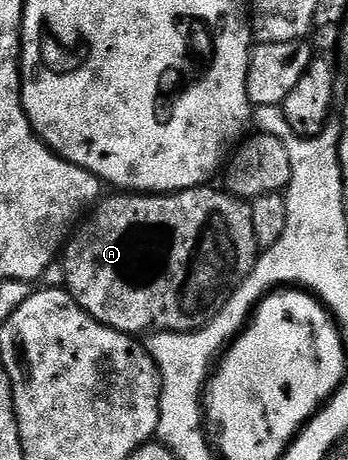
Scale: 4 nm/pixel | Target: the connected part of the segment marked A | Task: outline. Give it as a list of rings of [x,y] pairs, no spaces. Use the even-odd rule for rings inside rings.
[[[201,186],[187,188],[181,192],[158,192],[155,194],[112,194],[116,196],[110,197],[109,200],[101,199],[95,205],[91,215],[79,225],[75,235],[67,241],[62,252],[62,261],[64,260],[64,281],[62,284],[72,295],[72,301],[82,310],[86,310],[86,314],[93,316],[98,322],[119,332],[127,332],[133,338],[139,337],[141,335],[139,332],[148,332],[147,334],[199,332],[200,329],[208,327],[208,323],[219,314],[220,309],[226,306],[228,299],[238,290],[240,283],[252,273],[252,267],[255,266],[258,259],[258,245],[254,238],[254,221],[250,218],[249,205],[227,190],[219,188],[219,192],[218,189],[212,187]]]

